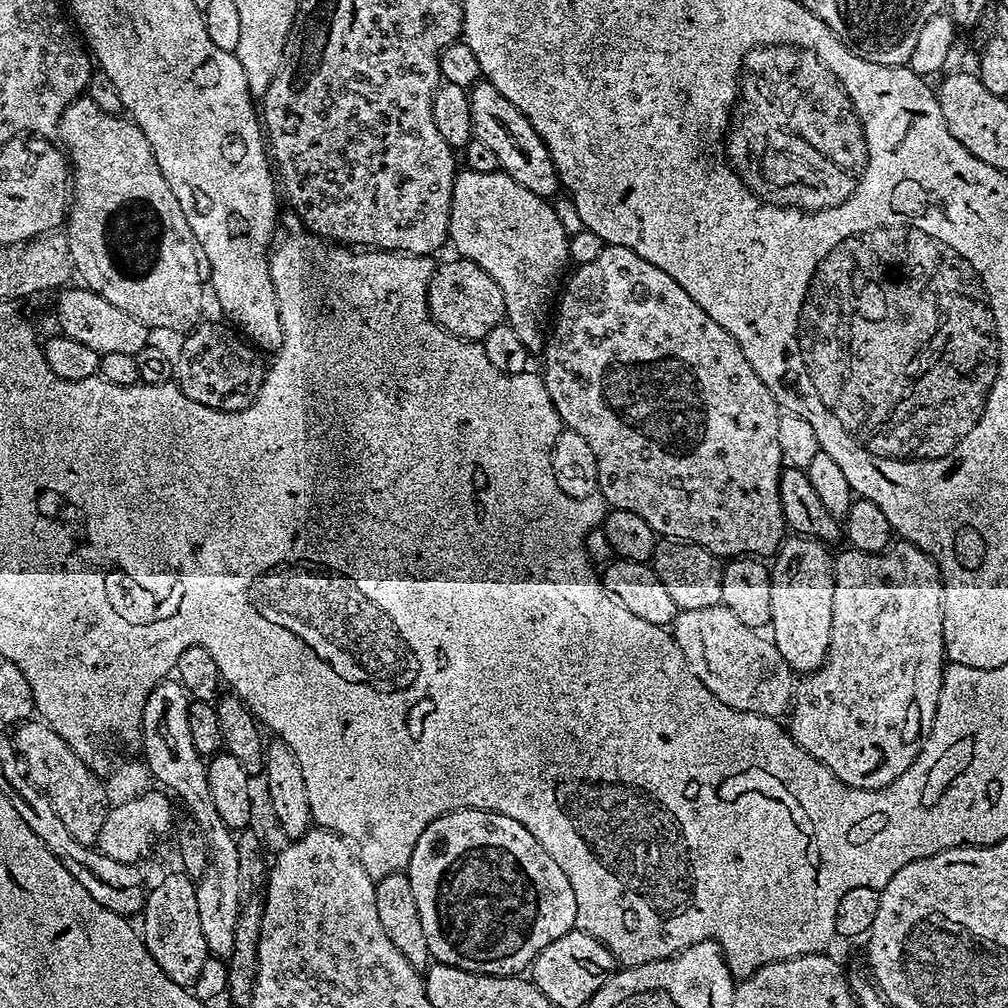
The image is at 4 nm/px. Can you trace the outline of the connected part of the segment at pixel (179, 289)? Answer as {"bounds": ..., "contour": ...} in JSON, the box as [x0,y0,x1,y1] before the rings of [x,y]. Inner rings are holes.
{"bounds":[58,94,206,334],"contour":[[[85,94],[79,96],[74,102],[70,102],[70,106],[66,106],[60,119],[58,140],[65,144],[63,147],[66,149],[66,159],[70,165],[70,203],[66,217],[66,235],[72,255],[72,266],[75,275],[84,279],[81,280],[83,287],[106,298],[106,302],[110,302],[110,306],[118,306],[118,310],[126,310],[126,314],[138,318],[138,322],[142,322],[150,330],[165,328],[168,332],[180,332],[179,334],[191,332],[197,324],[201,323],[203,316],[200,315],[204,312],[206,280],[205,277],[204,280],[200,277],[202,256],[197,249],[194,234],[190,230],[190,222],[186,222],[186,214],[182,214],[182,206],[178,206],[178,198],[174,198],[166,178],[162,178],[160,167],[154,158],[154,150],[150,146],[150,142],[146,142],[146,134],[142,134],[140,127],[133,124],[131,119],[98,110],[98,106],[94,106],[94,102]]]}

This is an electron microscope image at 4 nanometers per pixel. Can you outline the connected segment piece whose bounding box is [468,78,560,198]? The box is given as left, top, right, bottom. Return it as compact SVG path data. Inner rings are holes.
M483 78L468 89L468 101L472 135L475 139L486 142L490 150L494 150L502 171L514 178L514 182L526 186L530 194L545 198L555 197L560 188L560 176L556 173L554 158L546 142L542 142L534 126L530 126L530 118L526 118L526 114L522 114L522 110L518 110L514 102L506 102L506 98L502 98L502 94L494 90L491 82Z

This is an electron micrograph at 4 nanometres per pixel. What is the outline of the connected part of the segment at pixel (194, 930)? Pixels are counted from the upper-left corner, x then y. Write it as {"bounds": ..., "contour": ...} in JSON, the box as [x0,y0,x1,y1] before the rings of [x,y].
{"bounds":[142,870,209,990],"contour":[[[175,870],[164,876],[156,885],[147,889],[144,898],[142,935],[146,950],[162,966],[164,973],[178,986],[192,990],[202,971],[202,964],[209,958],[206,938],[202,935],[202,925],[198,918],[198,898],[196,881]]]}

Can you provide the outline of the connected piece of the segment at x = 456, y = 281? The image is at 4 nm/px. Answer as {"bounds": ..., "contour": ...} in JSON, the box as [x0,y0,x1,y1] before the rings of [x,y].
{"bounds":[428,259,505,342],"contour":[[[455,259],[435,265],[428,283],[428,313],[437,326],[462,342],[480,342],[505,319],[504,295],[498,282],[494,282],[494,278],[490,278],[490,274],[486,274],[486,270],[479,268],[474,261]]]}

